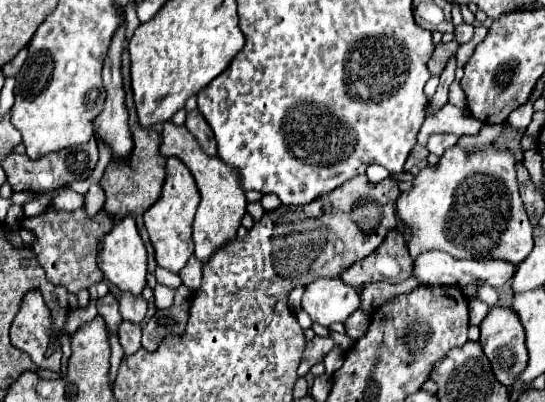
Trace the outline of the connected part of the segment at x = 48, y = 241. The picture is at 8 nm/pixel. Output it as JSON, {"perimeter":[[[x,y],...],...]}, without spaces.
{"perimeter":[[[46,207],[36,217],[24,217],[20,227],[30,231],[34,235],[34,243],[28,245],[32,253],[36,255],[38,263],[44,267],[46,277],[54,285],[62,285],[72,293],[78,293],[78,289],[86,289],[98,281],[102,281],[102,271],[96,265],[98,255],[98,241],[112,229],[114,218],[110,217],[104,209],[100,215],[94,215],[88,219],[84,215],[84,209],[76,209],[72,213],[58,211],[56,207]]]}

